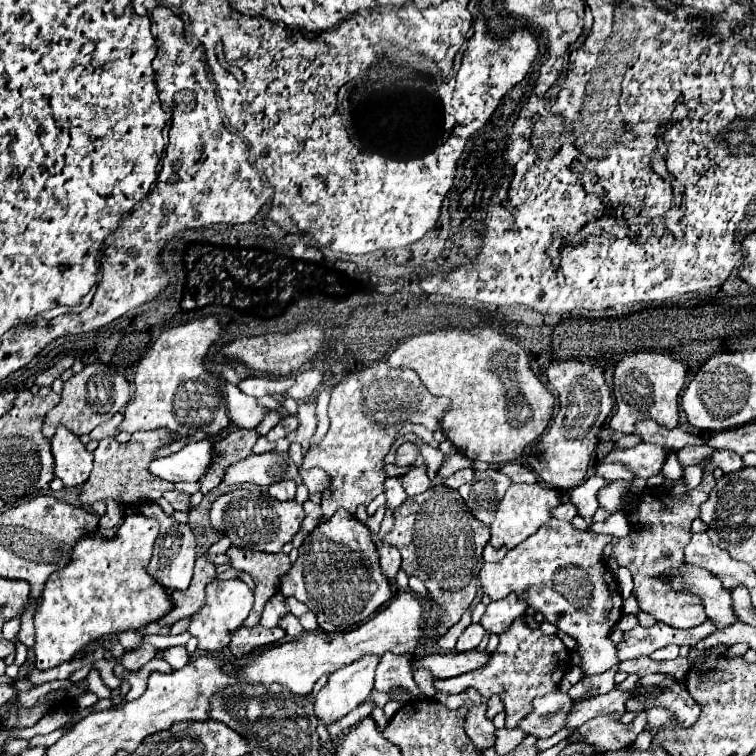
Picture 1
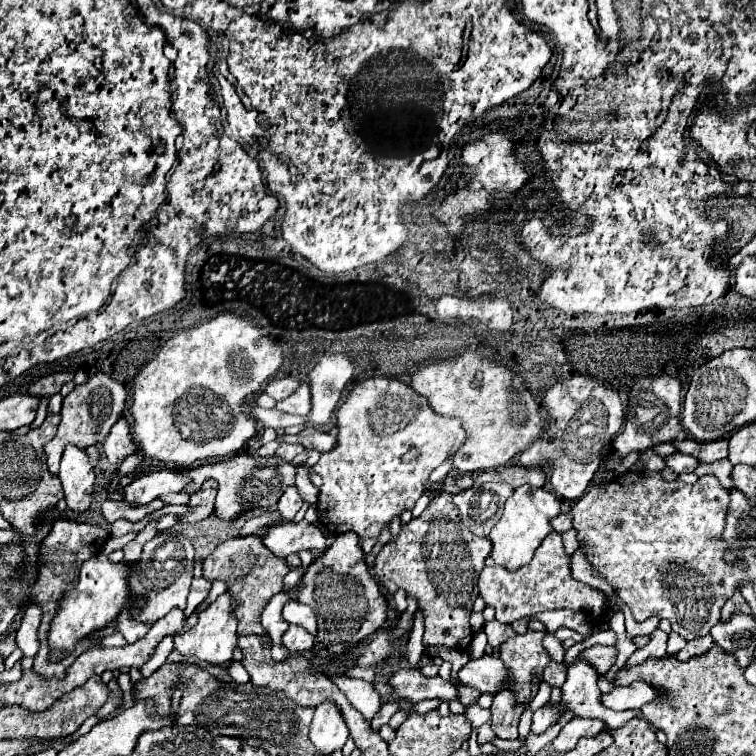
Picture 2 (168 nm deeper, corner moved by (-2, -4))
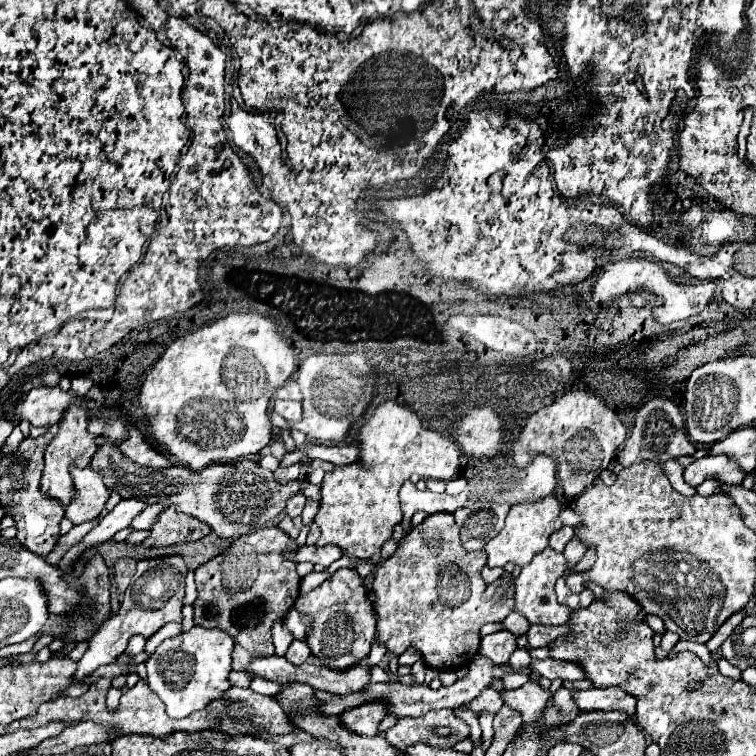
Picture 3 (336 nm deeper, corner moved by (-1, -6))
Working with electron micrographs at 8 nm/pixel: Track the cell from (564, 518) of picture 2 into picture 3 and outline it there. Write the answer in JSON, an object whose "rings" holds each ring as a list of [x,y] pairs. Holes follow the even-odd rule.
{"rings":[[[562,527],[558,533],[554,533],[554,535],[550,537],[550,549],[562,553],[564,547],[566,547],[566,543],[568,543],[572,537],[574,537],[574,529],[572,529],[572,527]]]}

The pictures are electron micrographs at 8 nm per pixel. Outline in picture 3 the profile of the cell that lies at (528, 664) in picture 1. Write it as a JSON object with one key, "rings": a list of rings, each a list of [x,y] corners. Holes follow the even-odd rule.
{"rings":[[[374,701],[370,705],[360,705],[358,709],[350,709],[350,713],[342,713],[342,725],[346,725],[348,731],[372,737],[378,733],[380,721],[386,717],[386,707],[380,701]]]}

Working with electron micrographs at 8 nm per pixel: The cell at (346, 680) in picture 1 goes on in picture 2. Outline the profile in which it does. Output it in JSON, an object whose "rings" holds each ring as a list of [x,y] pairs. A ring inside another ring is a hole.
{"rings":[[[325,701],[315,709],[309,739],[321,755],[329,755],[345,745],[349,729],[345,717],[335,701]]]}

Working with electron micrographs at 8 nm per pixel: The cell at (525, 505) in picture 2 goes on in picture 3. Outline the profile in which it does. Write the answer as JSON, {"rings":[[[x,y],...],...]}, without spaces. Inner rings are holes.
{"rings":[[[546,497],[534,505],[514,505],[506,517],[506,525],[492,541],[486,543],[484,551],[488,553],[488,567],[504,567],[508,561],[524,567],[532,557],[548,547],[548,537],[560,529],[558,523],[560,503],[556,497]]]}

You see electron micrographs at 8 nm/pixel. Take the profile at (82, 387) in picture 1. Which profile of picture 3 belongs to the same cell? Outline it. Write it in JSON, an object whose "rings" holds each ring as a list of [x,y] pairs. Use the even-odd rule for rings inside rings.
{"rings":[[[68,409],[60,421],[60,431],[58,435],[50,441],[48,449],[46,449],[46,467],[44,467],[44,475],[42,475],[42,493],[56,499],[56,501],[62,501],[64,507],[68,507],[68,503],[72,501],[74,497],[74,481],[72,481],[72,475],[70,475],[70,467],[76,465],[76,467],[88,467],[90,465],[90,459],[96,451],[96,437],[90,437],[90,433],[86,433],[86,409]]]}

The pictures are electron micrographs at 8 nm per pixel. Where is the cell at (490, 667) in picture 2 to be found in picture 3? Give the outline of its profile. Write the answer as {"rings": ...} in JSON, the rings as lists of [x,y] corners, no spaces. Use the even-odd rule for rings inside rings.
{"rings":[[[524,683],[520,689],[502,691],[504,703],[516,709],[526,723],[542,717],[546,705],[552,701],[552,693],[544,691],[538,683]]]}

